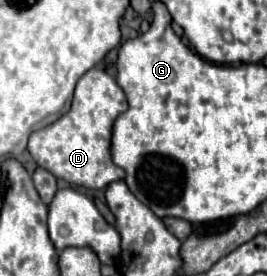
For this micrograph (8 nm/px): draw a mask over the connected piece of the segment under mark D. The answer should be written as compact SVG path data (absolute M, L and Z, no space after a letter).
M96 66L78 80L70 112L64 114L54 124L30 136L28 152L32 154L40 168L52 172L56 178L66 180L68 184L86 188L106 188L112 182L124 180L124 170L112 162L110 140L114 120L126 110L128 102L116 78L110 76L104 68Z

